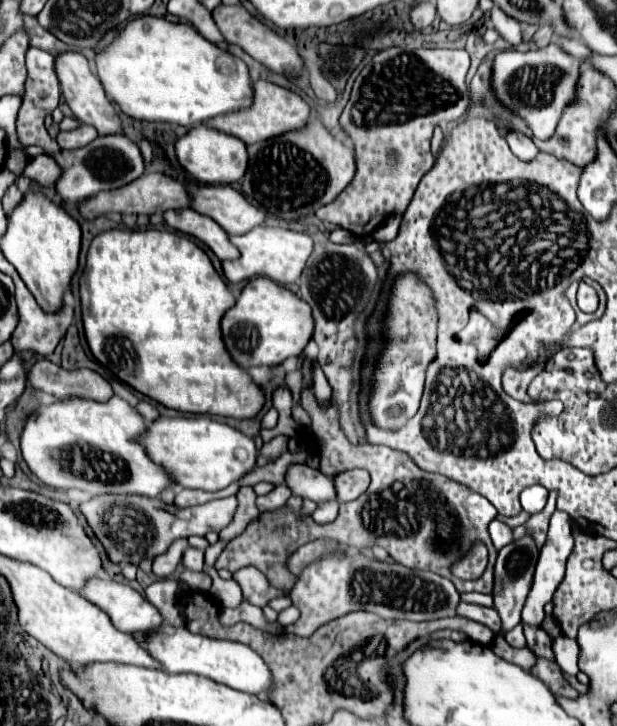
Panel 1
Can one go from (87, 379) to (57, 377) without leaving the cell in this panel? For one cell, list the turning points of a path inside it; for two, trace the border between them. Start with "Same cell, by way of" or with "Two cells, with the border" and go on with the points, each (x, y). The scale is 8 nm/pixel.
Same cell, by way of (72, 380)

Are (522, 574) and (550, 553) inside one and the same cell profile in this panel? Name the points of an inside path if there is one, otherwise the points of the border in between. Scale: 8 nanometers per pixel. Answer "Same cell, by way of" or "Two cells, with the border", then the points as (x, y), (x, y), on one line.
Two cells, with the border (520, 621), (524, 601), (527, 599), (528, 593), (530, 592), (532, 586), (534, 571), (537, 565), (538, 558), (540, 556), (540, 549)

